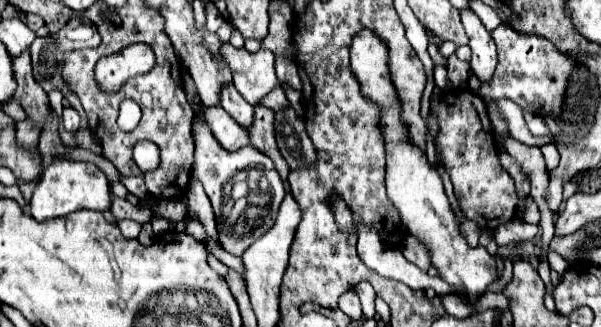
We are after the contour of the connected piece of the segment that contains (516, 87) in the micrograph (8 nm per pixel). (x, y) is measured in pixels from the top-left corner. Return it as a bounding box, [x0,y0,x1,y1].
[481,24,581,118]

